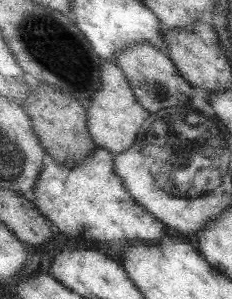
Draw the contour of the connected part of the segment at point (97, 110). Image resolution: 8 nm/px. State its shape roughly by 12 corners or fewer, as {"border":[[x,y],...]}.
{"border":[[102,59],[88,107],[100,148],[120,155],[150,112],[124,70]]}

